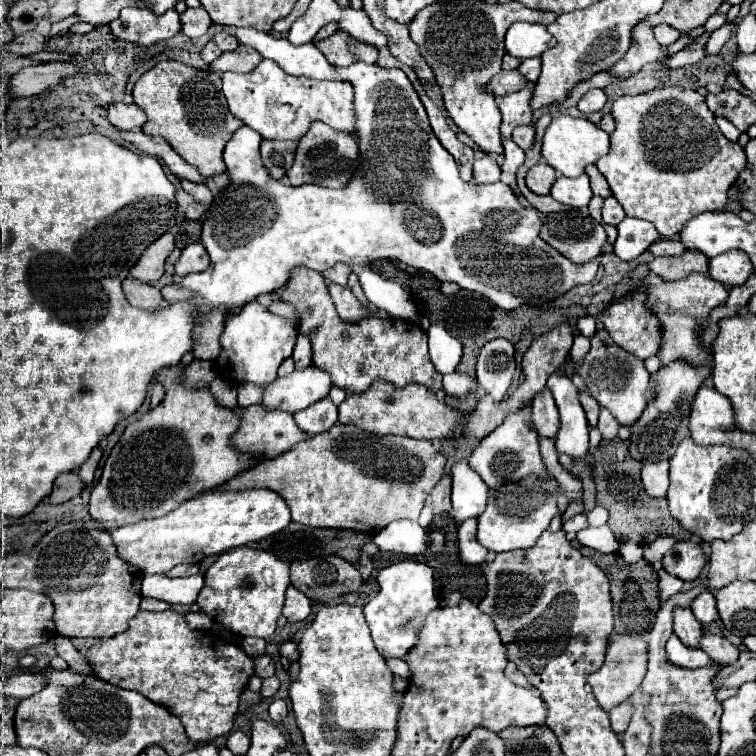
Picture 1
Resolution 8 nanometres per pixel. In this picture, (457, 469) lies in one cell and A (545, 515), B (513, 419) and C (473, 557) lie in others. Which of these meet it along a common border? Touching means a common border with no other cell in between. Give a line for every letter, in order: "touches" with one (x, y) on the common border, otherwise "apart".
A: touches (486, 503)
B: touches (478, 474)
C: touches (467, 519)

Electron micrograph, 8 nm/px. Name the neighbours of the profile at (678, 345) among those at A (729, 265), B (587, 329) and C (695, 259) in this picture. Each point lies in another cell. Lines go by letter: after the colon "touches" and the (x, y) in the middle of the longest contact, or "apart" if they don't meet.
A: touches (718, 281)
B: apart
C: touches (686, 276)

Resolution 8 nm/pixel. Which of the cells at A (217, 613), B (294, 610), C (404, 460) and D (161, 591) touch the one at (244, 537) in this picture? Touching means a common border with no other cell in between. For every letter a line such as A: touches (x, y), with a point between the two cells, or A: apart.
A: touches (233, 548)
B: apart
C: touches (265, 488)
D: touches (155, 573)

